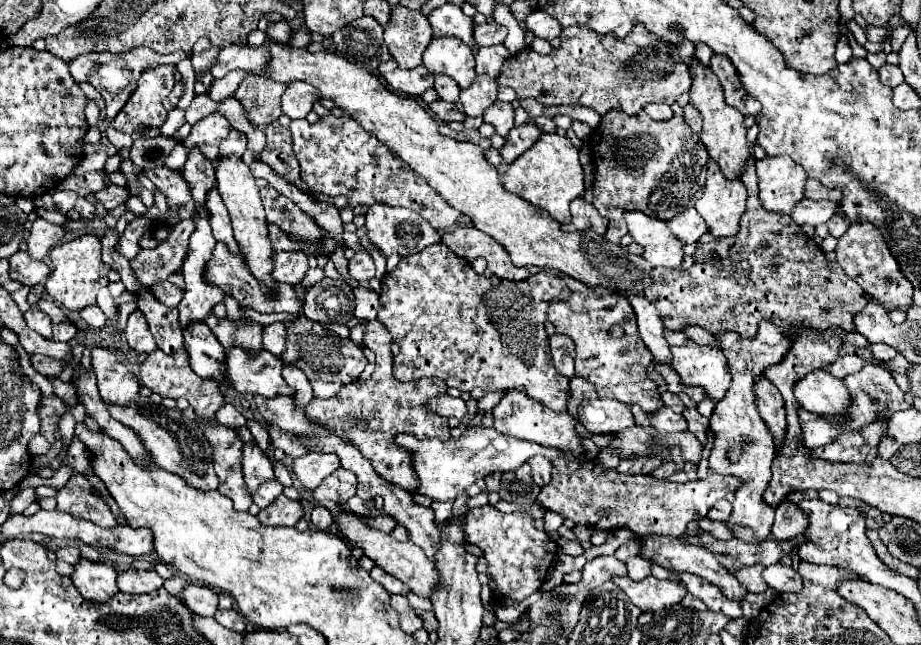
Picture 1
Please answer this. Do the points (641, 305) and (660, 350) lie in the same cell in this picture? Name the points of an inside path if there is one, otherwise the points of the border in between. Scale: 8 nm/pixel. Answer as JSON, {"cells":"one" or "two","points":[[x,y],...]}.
{"cells":"one","points":[[649,337]]}

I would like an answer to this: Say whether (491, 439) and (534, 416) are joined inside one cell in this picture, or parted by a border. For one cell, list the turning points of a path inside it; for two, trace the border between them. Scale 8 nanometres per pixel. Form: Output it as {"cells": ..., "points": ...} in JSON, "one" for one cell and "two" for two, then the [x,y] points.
{"cells":"two","points":[[493,427],[497,432],[505,436],[529,440],[529,442],[553,447],[554,449],[566,450],[573,453],[575,459]]}

